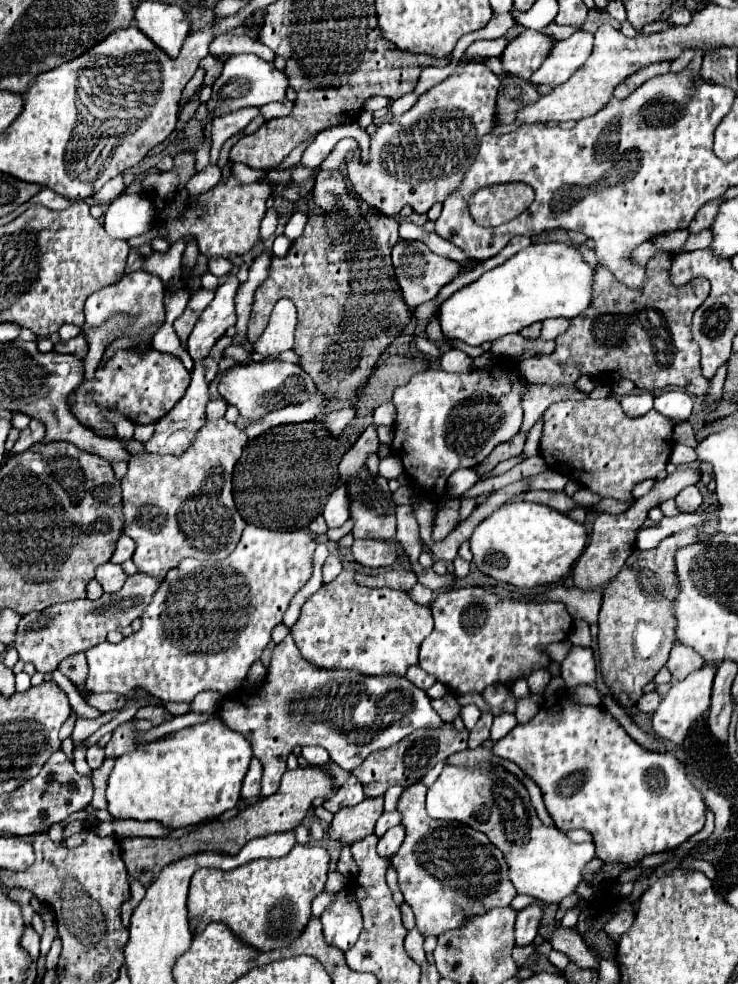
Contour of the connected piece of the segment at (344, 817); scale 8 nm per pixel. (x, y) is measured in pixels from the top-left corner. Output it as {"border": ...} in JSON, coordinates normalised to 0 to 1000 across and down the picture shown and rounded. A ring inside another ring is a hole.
{"border":[[[499,810],[488,818],[461,822],[447,836],[447,851],[477,859],[491,851],[507,847],[512,830],[520,826],[520,810]]]}

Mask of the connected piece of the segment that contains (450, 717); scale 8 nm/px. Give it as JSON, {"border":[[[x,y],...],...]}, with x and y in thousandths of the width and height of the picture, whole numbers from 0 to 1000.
{"border":[[[604,704],[599,710],[585,710],[585,718],[604,735],[612,735],[623,727],[623,721],[626,721],[618,708],[612,708],[612,704]]]}

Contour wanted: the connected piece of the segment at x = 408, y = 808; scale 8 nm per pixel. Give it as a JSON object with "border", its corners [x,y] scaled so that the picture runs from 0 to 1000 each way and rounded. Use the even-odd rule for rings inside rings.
{"border":[[[561,796],[539,814],[550,853],[531,871],[531,879],[539,885],[542,905],[564,930],[566,946],[580,952],[626,942],[634,934],[669,922],[686,922],[702,908],[688,893],[688,877],[680,873],[678,863],[656,847],[629,836],[585,832],[575,822],[575,812],[577,800]]]}

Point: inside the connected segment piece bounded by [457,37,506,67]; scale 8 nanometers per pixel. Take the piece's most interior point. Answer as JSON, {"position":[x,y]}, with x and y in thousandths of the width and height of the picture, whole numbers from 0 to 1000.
{"position":[652,49]}

